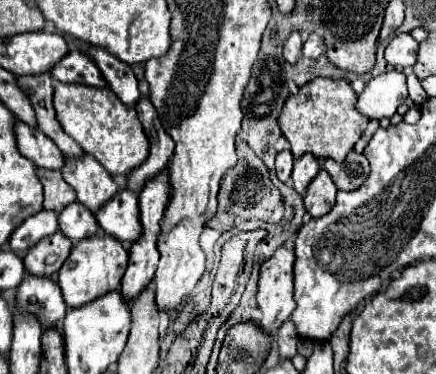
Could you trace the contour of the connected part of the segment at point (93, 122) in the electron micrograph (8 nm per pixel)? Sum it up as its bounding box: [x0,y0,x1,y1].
[54,81,148,175]

